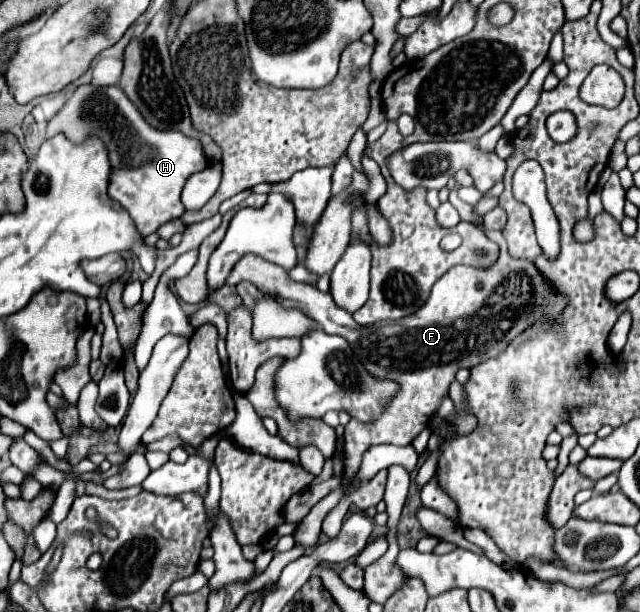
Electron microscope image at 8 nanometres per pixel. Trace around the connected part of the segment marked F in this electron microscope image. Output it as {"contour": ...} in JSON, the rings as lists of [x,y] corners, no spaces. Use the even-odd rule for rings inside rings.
{"contour":[[[488,231],[488,239],[498,243],[502,249],[496,265],[490,269],[474,269],[466,265],[452,267],[440,281],[436,281],[428,303],[424,303],[420,311],[378,327],[358,325],[348,311],[334,303],[330,293],[322,293],[314,285],[292,281],[284,267],[272,265],[256,255],[246,255],[228,277],[228,285],[252,281],[266,295],[276,295],[276,299],[286,307],[300,307],[308,317],[320,323],[326,333],[344,337],[372,375],[400,383],[400,395],[388,403],[384,415],[380,415],[376,423],[356,423],[356,419],[350,419],[344,427],[344,479],[348,485],[354,481],[368,447],[380,443],[404,447],[420,435],[442,399],[448,395],[448,387],[456,379],[458,369],[470,369],[500,355],[512,337],[534,325],[560,323],[568,299],[556,293],[532,261],[512,259],[506,249],[506,239],[500,233]]]}

